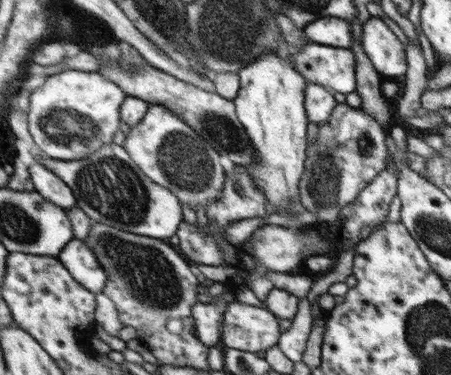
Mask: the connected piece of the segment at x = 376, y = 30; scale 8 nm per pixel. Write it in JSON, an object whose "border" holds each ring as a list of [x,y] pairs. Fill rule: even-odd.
{"border":[[[370,17],[363,28],[361,46],[380,76],[401,77],[406,74],[404,44],[382,22],[380,17]]]}

